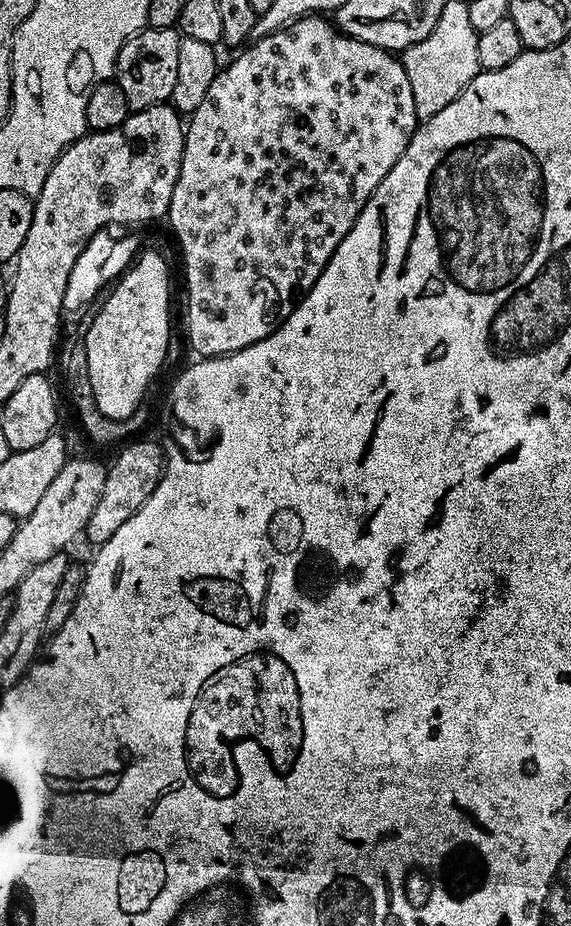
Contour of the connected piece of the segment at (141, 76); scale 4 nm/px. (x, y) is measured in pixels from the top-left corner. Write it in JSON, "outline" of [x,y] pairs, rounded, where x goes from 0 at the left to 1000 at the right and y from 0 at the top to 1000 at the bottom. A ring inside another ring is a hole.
{"outline":[[[254,28],[235,39],[226,39],[224,44],[203,64],[201,87],[221,97],[226,118],[243,119],[259,117],[264,112],[285,112],[299,109],[305,89],[312,89],[312,50],[319,42],[317,36],[308,30],[268,30]]]}

